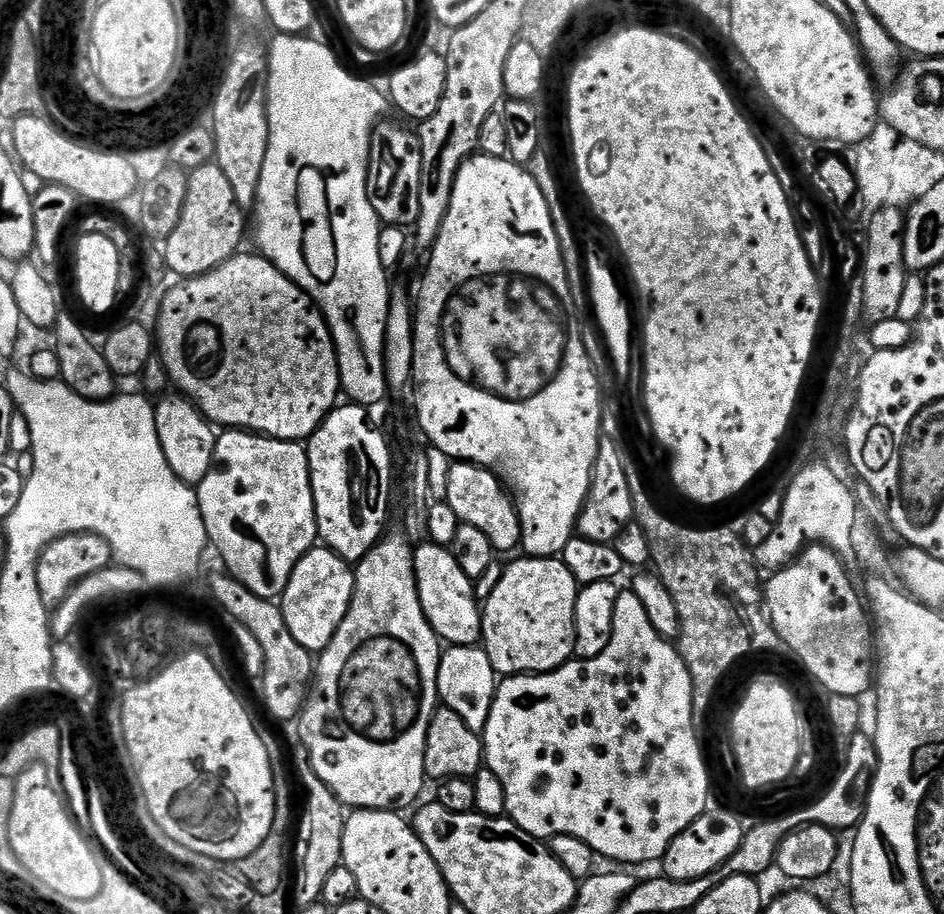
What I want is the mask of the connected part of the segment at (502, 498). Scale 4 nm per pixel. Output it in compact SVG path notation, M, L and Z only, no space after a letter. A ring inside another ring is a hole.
M456 462L451 466L445 496L446 503L453 508L463 523L474 525L476 529L482 530L490 538L493 549L497 553L510 552L515 547L517 549L523 541L523 522L521 513L516 509L515 499L506 486L493 473L471 462ZM502 514L505 514L505 520L510 522L510 528L500 522L498 517Z

